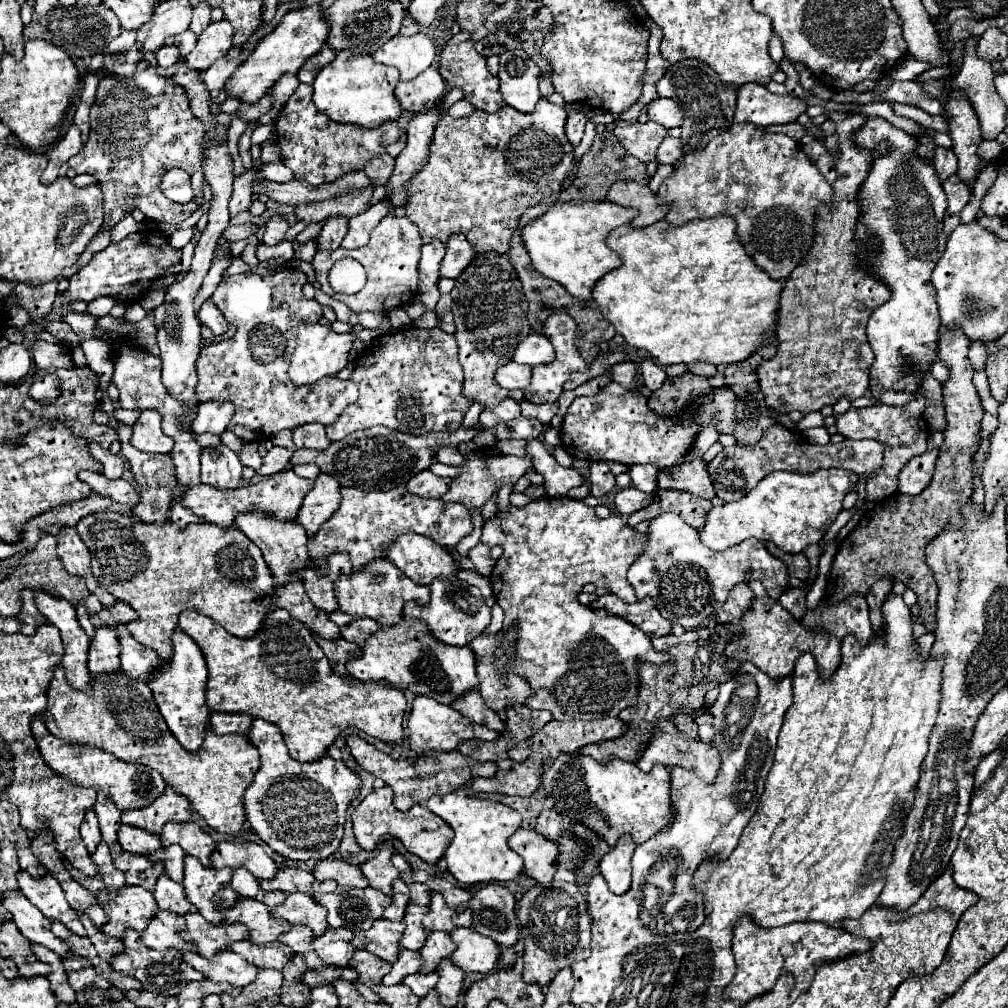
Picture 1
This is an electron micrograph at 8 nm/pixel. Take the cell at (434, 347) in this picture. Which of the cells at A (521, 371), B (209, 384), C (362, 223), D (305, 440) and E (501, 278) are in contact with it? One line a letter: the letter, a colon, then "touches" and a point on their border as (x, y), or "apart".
A: apart
B: touches (355, 400)
C: apart
D: touches (326, 435)
E: touches (462, 369)

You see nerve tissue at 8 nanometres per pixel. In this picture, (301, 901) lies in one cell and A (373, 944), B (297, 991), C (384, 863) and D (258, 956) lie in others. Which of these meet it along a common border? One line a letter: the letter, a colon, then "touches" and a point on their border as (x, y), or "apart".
A: apart
B: apart
C: apart
D: apart

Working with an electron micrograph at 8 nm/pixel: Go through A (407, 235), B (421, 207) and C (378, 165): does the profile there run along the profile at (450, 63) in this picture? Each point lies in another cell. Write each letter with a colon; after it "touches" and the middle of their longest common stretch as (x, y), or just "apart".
A: apart
B: touches (488, 111)
C: apart

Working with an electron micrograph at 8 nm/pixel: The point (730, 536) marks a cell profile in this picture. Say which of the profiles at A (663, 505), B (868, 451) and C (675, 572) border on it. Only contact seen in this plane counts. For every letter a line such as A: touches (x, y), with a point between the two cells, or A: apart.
A: touches (705, 517)
B: touches (795, 473)
C: touches (726, 547)

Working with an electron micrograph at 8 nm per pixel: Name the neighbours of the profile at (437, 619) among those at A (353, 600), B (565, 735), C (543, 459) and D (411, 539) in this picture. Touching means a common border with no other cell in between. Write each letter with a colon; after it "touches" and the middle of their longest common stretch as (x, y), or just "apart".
A: touches (417, 600)
B: apart
C: apart
D: touches (441, 576)

